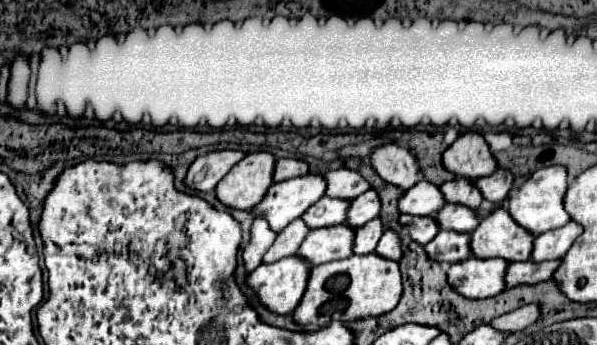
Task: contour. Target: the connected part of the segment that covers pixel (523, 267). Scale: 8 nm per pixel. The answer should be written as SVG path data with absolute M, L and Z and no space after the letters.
M547 260L547 262L511 262L507 270L507 288L513 288L517 284L537 284L543 280L549 280L555 270L559 268L561 260Z

